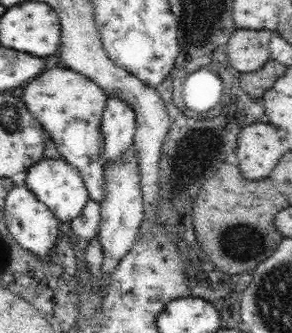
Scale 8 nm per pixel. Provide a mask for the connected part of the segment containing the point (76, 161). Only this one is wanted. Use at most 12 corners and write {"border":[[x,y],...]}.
{"border":[[54,67],[24,101],[104,201],[104,90]]}

